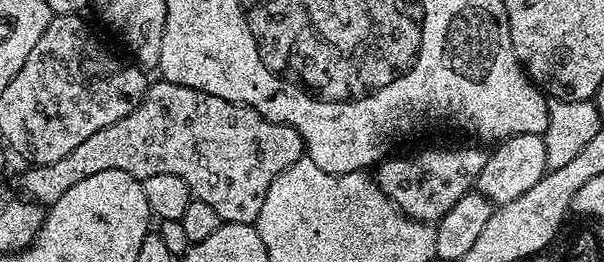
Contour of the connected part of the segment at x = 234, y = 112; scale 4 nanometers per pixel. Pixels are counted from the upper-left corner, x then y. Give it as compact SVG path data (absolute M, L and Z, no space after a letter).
M163 78L157 81L157 84L156 81L149 83L144 101L126 118L118 118L118 122L102 126L98 134L90 134L86 142L74 146L66 158L58 158L58 162L53 164L25 167L23 195L41 206L50 206L58 202L58 198L62 198L70 186L78 186L82 178L102 174L102 170L122 170L141 182L154 174L174 174L186 182L195 199L206 202L206 206L214 206L221 221L255 225L272 179L279 172L294 166L294 162L305 155L304 139L298 130L285 124L272 124L253 108L231 104L226 102L226 98L194 90L190 86L171 84Z

